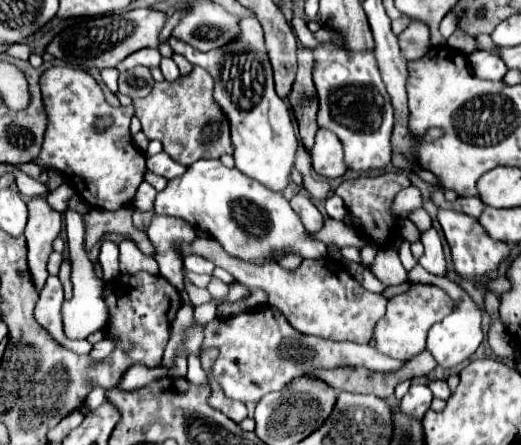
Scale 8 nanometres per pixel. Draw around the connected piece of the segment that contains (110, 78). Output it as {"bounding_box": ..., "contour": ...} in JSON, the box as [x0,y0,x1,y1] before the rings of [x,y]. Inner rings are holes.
{"bounding_box":[101,68,119,94],"contour":[[[107,68],[107,70],[101,72],[101,78],[103,78],[105,86],[107,86],[113,94],[117,94],[117,76],[119,76],[119,72],[117,72],[115,68]]]}

